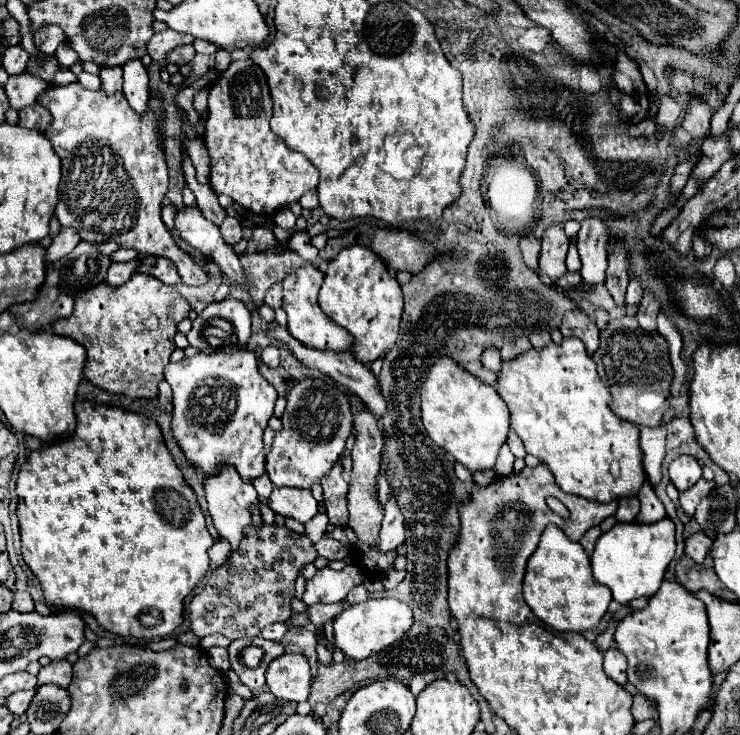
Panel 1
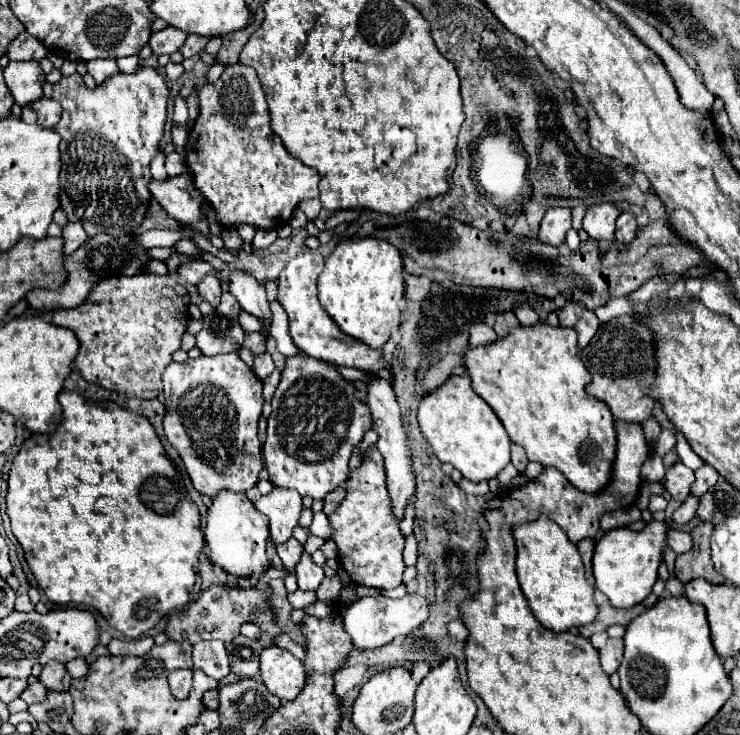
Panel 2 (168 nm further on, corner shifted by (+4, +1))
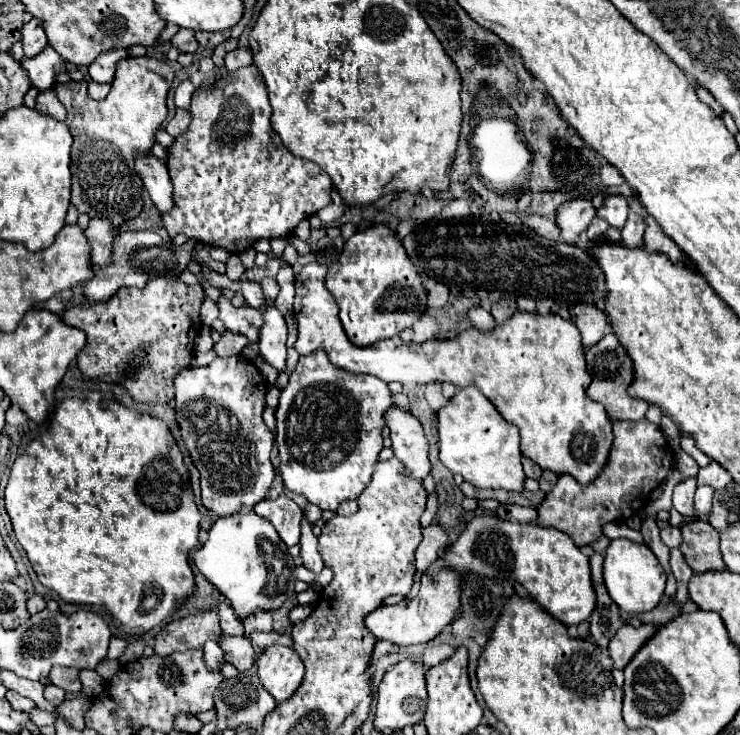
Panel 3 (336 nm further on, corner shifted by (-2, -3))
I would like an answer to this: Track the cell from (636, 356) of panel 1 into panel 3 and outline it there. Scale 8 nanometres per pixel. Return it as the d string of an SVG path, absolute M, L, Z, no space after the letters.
M613 333L605 335L597 345L589 347L589 351L585 353L585 359L587 359L587 371L593 377L591 385L587 387L587 395L605 407L609 419L613 419L613 421L643 419L649 405L643 399L633 399L627 395L627 387L633 381L633 363L629 359L627 351L623 349L623 345L617 341L617 337Z

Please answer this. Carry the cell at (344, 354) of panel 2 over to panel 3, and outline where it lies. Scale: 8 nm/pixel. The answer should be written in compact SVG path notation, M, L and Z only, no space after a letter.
M311 263L303 267L297 275L295 283L295 317L299 323L299 337L295 349L301 355L309 355L315 349L325 349L331 363L335 367L347 369L351 373L369 373L385 383L399 381L399 383L453 383L455 387L463 389L467 385L477 387L495 407L497 411L513 425L519 427L521 433L521 451L525 457L535 461L541 469L553 471L557 475L573 475L579 483L591 483L601 467L607 463L613 433L611 433L611 419L607 417L603 405L589 399L585 389L591 383L591 377L585 369L585 351L581 345L579 329L571 323L571 319L563 319L559 313L527 313L515 311L513 319L507 323L495 325L491 331L479 331L469 327L461 331L453 339L431 339L425 343L405 343L399 337L391 337L387 341L379 341L371 347L355 347L349 343L341 321L339 321L339 307L333 295L325 287L325 273L327 267L319 263Z

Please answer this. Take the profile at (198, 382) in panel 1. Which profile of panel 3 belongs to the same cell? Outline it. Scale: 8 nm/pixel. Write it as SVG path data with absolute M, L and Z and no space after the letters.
M231 355L227 359L217 357L205 367L189 367L175 377L177 423L181 427L181 435L191 453L191 459L201 473L201 501L217 517L253 509L253 505L267 497L273 483L275 467L271 463L271 449L275 437L261 419L267 389L269 385L261 371L243 355Z

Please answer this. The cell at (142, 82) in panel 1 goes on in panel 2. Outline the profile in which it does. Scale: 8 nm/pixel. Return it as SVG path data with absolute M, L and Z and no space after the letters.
M137 55L121 57L121 59L117 59L117 65L119 65L121 73L135 73L139 69L139 57Z

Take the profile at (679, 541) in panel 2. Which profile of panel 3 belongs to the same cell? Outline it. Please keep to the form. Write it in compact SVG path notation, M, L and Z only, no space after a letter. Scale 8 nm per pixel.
M667 527L667 529L661 529L661 539L667 547L679 547L681 545L681 531L677 527Z

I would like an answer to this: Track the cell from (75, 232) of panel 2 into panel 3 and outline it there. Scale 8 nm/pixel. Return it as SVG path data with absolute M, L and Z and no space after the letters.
M95 217L89 221L85 235L91 243L91 263L97 267L107 267L113 263L113 239L117 235L113 223L105 217Z

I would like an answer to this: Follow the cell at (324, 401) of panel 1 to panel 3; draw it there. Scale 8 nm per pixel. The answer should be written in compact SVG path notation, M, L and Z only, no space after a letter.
M323 349L313 351L311 355L301 355L287 387L281 391L279 407L275 411L275 441L281 459L279 471L285 487L303 495L309 503L321 507L323 511L335 511L345 499L357 499L371 481L371 473L383 449L381 431L385 427L385 413L393 405L395 403L385 381L373 375L355 375L335 367Z

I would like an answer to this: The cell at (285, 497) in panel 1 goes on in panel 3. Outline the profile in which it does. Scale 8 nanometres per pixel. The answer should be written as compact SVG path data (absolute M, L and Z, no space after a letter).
M279 495L277 499L263 499L253 507L255 513L259 513L259 517L267 519L275 531L279 533L279 537L283 539L283 543L287 547L293 547L299 543L299 523L301 523L301 507L291 501L285 495Z

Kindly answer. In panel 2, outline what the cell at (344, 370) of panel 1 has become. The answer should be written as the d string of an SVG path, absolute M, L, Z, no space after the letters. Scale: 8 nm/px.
M369 373L369 381L367 381L367 397L365 397L365 405L371 411L373 417L373 431L379 435L377 439L377 449L381 451L383 459L385 459L385 473L387 473L387 491L391 497L391 509L395 519L403 519L405 515L405 507L409 505L411 495L415 493L415 481L411 475L411 461L409 461L409 451L407 451L407 443L405 443L405 429L401 425L401 413L399 413L399 405L393 393L393 387L387 379L381 377L373 377Z

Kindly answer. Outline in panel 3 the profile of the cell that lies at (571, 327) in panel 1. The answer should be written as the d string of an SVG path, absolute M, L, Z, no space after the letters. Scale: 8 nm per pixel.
M591 303L573 305L569 311L571 311L573 323L581 331L583 345L591 347L591 345L599 343L599 339L605 335L605 329L607 329L605 313L601 309L597 309L595 305L591 305Z

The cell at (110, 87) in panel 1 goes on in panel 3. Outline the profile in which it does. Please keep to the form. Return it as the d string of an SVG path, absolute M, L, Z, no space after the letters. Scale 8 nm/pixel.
M115 49L107 53L99 53L95 61L89 65L89 77L95 83L111 83L115 75L115 65L119 59L127 57L127 49Z

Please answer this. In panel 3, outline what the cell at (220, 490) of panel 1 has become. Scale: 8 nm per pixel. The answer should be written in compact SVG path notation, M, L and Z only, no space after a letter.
M239 511L221 517L207 535L207 541L195 551L193 563L207 581L229 599L239 621L253 615L257 609L275 611L295 593L295 567L287 545L277 535L275 527L253 511Z

